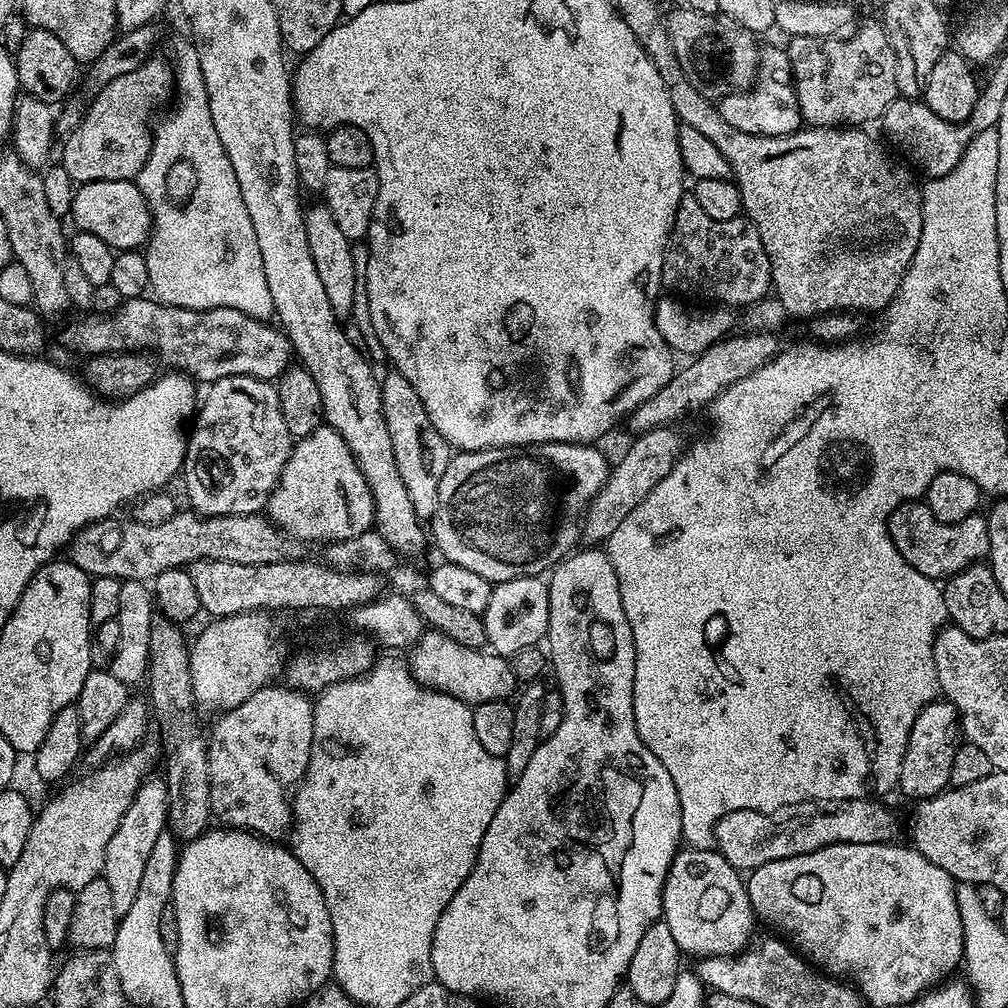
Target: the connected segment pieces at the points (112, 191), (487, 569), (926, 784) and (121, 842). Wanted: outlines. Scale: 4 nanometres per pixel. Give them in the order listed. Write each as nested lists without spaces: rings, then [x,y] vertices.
[[[99,180],[81,184],[72,196],[72,220],[81,232],[102,238],[113,250],[140,250],[154,231],[152,211],[142,190],[131,180]]]
[[[530,444],[526,448],[457,451],[438,485],[438,510],[434,510],[430,521],[431,539],[436,539],[447,563],[466,566],[466,570],[474,570],[493,585],[519,576],[540,576],[577,547],[584,511],[602,490],[609,471],[610,460],[592,444]]]
[[[937,698],[928,704],[916,718],[906,742],[906,754],[900,767],[899,791],[913,796],[913,801],[927,800],[949,787],[950,766],[954,766],[954,754],[961,743],[960,715],[948,700]]]
[[[149,778],[142,781],[126,814],[122,814],[122,822],[118,822],[118,830],[114,830],[114,838],[110,838],[110,842],[106,846],[102,878],[106,882],[106,886],[110,886],[110,895],[114,901],[114,910],[117,916],[124,916],[126,910],[130,910],[134,898],[138,895],[138,885],[142,882],[146,858],[150,858],[150,850],[154,850],[154,842],[158,842],[160,833],[165,831],[167,823],[167,779]]]

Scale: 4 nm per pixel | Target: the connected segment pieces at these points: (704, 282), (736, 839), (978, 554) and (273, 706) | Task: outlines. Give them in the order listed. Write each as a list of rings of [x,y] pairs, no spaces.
[[[685,194],[678,202],[672,235],[668,238],[668,249],[664,252],[664,265],[660,279],[663,287],[667,291],[668,288],[672,291],[669,293],[679,293],[684,298],[695,298],[700,302],[711,302],[716,306],[727,306],[733,310],[739,310],[747,304],[755,306],[769,295],[772,271],[770,258],[766,258],[766,246],[762,246],[762,238],[758,238],[758,230],[752,225],[751,220],[739,215],[726,222],[718,222],[710,218],[710,214],[702,211],[702,206],[698,206],[698,202],[692,195]]]
[[[876,798],[842,800],[825,807],[823,803],[807,800],[787,804],[773,812],[734,810],[717,822],[714,848],[722,853],[730,866],[737,870],[751,870],[766,866],[766,862],[810,854],[835,844],[886,844],[897,839],[896,816],[880,802]]]
[[[909,502],[899,504],[888,519],[888,533],[902,558],[918,574],[937,582],[947,581],[949,576],[958,574],[972,564],[981,563],[988,555],[990,534],[988,522],[983,515],[962,518],[962,522],[938,522],[927,503]]]
[[[276,687],[258,690],[242,706],[219,713],[213,719],[212,733],[206,736],[213,817],[221,825],[241,828],[273,842],[289,835],[290,790],[304,778],[314,738],[313,701],[297,689]]]

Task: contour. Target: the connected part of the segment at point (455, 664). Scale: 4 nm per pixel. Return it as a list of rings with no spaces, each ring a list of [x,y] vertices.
[[[425,631],[424,635],[412,645],[410,655],[412,655],[410,667],[414,679],[427,687],[448,692],[469,706],[491,700],[508,700],[518,688],[511,663],[505,657],[497,656],[491,650],[459,645],[442,632]]]

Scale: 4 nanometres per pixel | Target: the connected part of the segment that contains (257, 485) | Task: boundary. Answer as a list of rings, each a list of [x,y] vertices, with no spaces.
[[[231,376],[207,385],[205,392],[208,393],[205,396],[203,393],[187,437],[188,448],[184,452],[182,469],[184,488],[192,503],[189,504],[191,511],[201,516],[255,516],[263,513],[280,481],[294,443],[290,430],[286,430],[286,418],[282,418],[277,385],[249,376]]]

